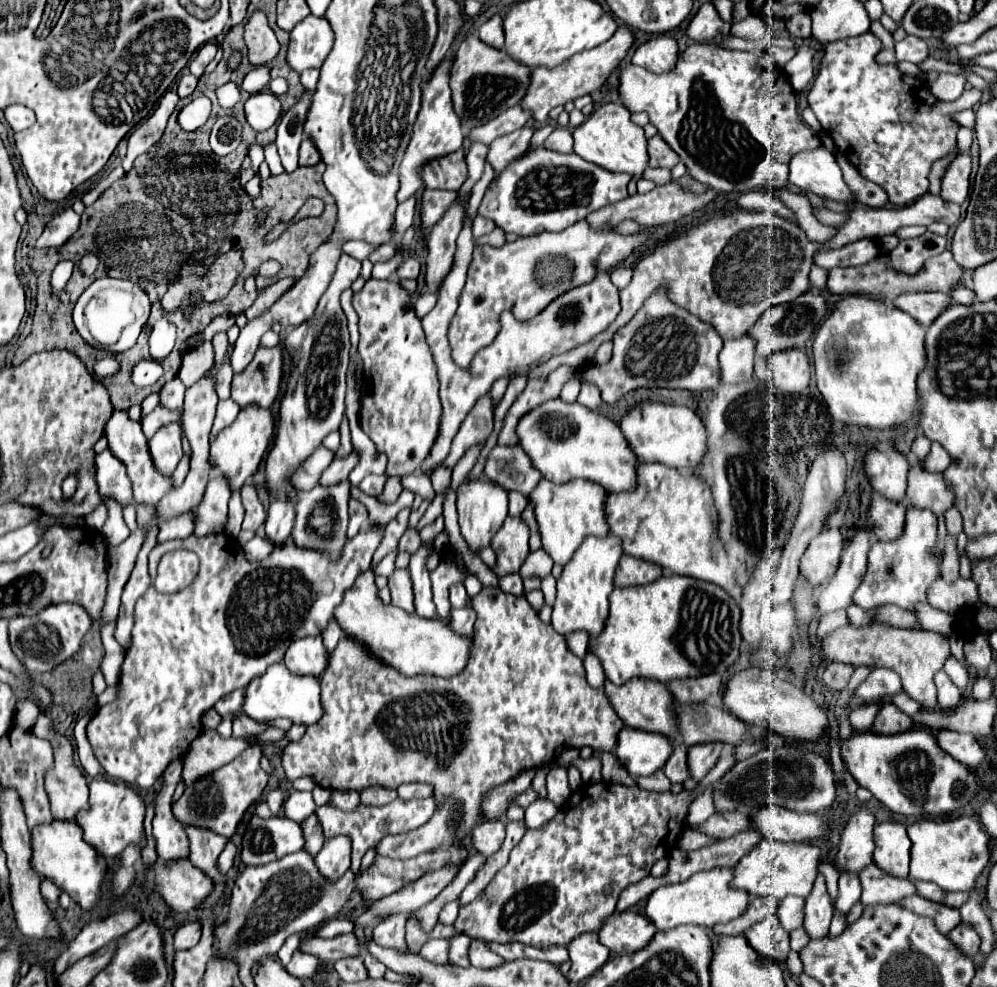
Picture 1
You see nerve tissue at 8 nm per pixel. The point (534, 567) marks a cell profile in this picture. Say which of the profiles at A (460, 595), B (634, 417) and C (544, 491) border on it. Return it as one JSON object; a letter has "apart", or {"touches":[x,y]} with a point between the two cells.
{"A":"apart","B":"apart","C":{"touches":[548,555]}}

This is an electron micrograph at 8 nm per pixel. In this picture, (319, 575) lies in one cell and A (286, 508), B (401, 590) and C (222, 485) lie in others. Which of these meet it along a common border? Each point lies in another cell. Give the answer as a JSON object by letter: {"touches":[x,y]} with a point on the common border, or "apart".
{"A":{"touches":[282,544]},"B":"apart","C":{"touches":[207,535]}}

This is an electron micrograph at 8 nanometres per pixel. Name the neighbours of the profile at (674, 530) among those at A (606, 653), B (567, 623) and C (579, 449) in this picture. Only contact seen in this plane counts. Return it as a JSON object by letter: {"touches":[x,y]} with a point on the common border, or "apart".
{"A":{"touches":[703,580]},"B":{"touches":[621,540]},"C":{"touches":[629,489]}}

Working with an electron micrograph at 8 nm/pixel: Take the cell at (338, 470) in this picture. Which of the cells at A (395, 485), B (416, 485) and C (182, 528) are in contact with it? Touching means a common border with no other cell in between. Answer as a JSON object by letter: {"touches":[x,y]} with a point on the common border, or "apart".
{"A":"apart","B":"apart","C":"apart"}

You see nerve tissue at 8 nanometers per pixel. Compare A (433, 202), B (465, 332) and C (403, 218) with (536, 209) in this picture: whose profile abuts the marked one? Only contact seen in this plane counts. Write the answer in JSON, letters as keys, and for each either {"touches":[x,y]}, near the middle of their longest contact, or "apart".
{"A":"apart","B":{"touches":[551,231]},"C":"apart"}

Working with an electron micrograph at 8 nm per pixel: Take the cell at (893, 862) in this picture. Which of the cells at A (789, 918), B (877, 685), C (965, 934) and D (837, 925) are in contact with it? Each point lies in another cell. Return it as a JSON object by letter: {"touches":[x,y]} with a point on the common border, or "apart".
{"A":"apart","B":"apart","C":"apart","D":"apart"}

